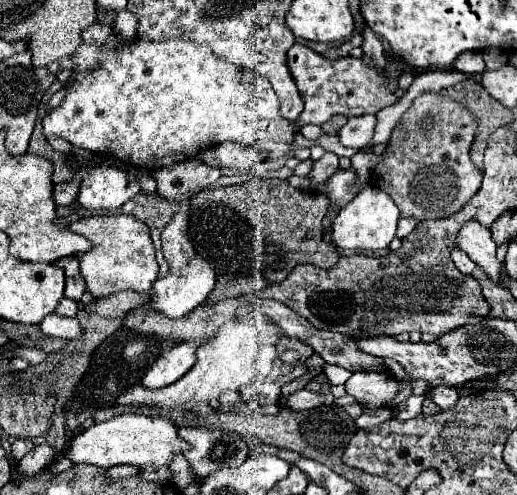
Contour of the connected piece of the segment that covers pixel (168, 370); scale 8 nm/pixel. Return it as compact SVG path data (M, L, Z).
M182 342L174 348L162 352L152 368L142 378L142 386L146 388L164 388L184 376L196 362L196 342Z

